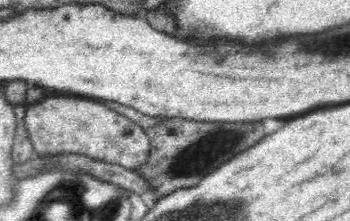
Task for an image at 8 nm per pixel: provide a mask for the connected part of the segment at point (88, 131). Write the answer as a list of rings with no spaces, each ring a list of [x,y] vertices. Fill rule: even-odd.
[[[49,97],[32,104],[25,113],[24,127],[37,156],[81,154],[99,161],[135,170],[149,159],[150,136],[136,122],[87,98]]]

